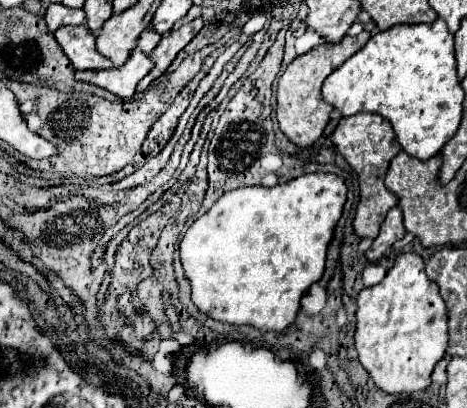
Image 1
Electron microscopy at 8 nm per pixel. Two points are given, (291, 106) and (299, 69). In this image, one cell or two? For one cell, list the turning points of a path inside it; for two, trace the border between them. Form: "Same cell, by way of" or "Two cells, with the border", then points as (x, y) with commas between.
Same cell, by way of (294, 89)

